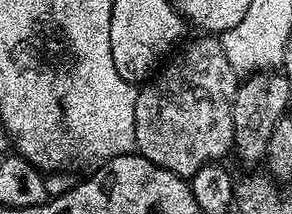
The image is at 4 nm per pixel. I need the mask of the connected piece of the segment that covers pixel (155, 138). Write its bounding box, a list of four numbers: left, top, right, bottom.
[134,38,238,180]

